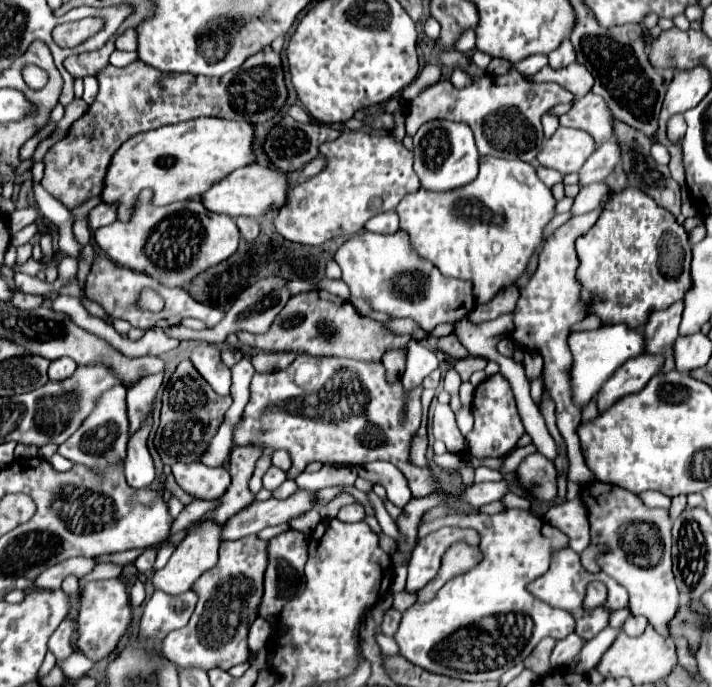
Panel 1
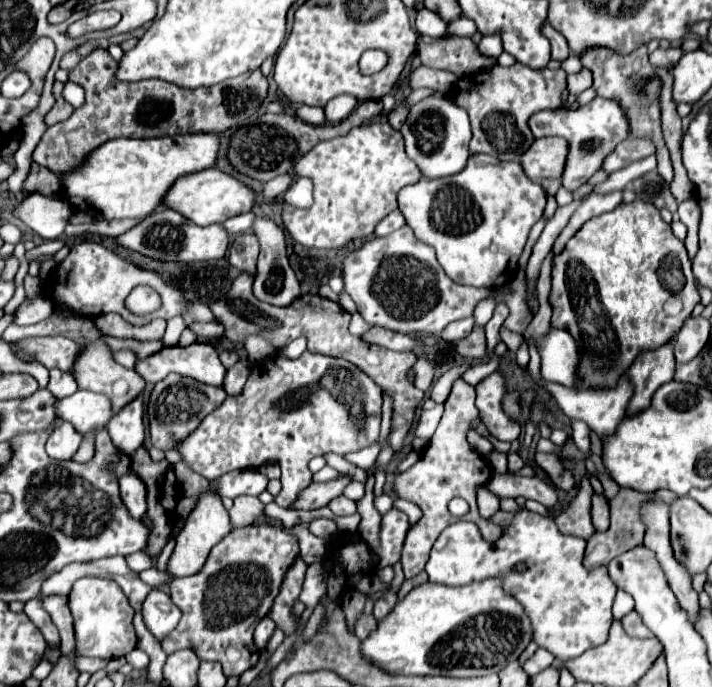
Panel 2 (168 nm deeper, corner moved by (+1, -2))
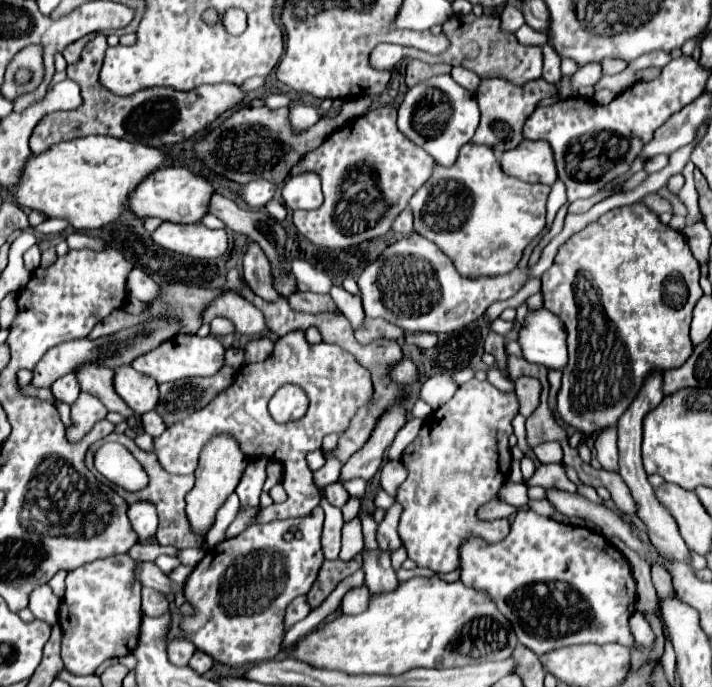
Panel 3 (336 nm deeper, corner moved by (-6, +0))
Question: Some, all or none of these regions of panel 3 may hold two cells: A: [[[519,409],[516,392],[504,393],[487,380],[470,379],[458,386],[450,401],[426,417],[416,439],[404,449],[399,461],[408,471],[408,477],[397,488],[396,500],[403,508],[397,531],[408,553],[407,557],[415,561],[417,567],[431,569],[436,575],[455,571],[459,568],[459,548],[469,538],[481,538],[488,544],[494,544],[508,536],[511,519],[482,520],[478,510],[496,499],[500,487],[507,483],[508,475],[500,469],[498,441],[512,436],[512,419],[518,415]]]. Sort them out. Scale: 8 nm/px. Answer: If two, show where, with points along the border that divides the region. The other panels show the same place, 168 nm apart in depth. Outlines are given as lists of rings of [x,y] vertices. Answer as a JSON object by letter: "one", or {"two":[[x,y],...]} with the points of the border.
{"A":"one"}

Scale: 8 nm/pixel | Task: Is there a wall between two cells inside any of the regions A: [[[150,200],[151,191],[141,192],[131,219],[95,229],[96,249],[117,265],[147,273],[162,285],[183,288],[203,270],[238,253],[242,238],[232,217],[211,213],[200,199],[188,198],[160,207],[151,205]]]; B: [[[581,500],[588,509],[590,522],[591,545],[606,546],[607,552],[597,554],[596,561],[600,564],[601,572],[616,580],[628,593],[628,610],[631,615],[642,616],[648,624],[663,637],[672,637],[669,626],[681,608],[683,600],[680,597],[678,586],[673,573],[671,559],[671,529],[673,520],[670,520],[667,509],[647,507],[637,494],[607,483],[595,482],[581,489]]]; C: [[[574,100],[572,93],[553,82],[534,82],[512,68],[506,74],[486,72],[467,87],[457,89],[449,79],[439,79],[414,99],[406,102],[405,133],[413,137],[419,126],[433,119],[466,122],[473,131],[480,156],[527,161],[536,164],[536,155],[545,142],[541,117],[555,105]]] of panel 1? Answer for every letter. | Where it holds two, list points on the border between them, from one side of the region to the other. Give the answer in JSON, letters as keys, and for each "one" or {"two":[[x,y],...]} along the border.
{"A":"one","B":"one","C":"one"}

